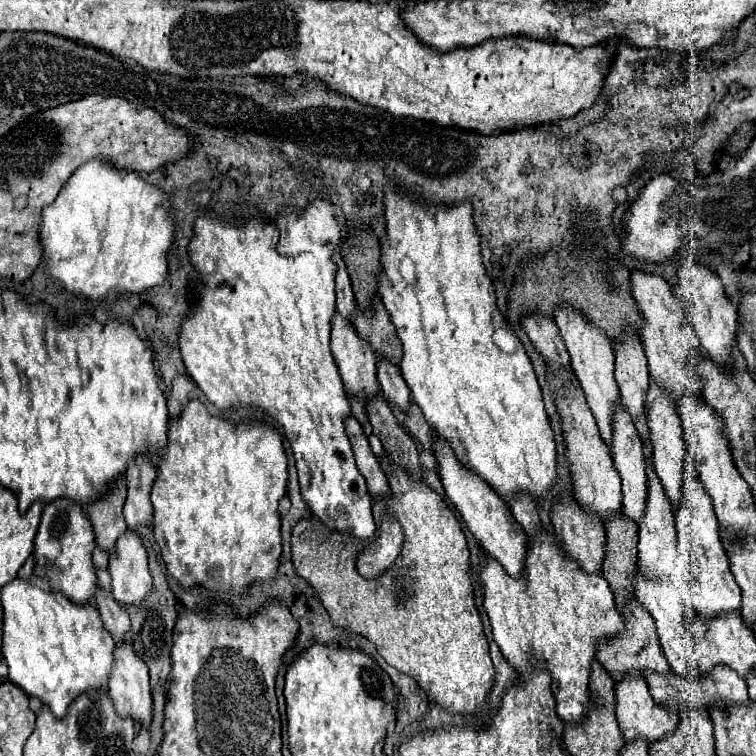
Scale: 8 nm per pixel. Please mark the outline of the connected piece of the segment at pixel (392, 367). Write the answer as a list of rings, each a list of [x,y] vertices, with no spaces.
[[[378,358],[378,364],[376,364],[376,376],[378,376],[378,382],[382,386],[382,392],[384,392],[384,398],[394,404],[394,408],[398,410],[406,410],[408,408],[408,402],[410,402],[410,390],[398,370],[396,364],[392,364],[388,358]]]

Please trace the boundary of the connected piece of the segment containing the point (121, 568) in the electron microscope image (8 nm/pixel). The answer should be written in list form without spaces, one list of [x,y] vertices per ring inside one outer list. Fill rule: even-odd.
[[[126,530],[108,558],[108,572],[112,576],[112,592],[116,602],[124,606],[140,606],[152,588],[148,572],[148,556],[136,532]]]

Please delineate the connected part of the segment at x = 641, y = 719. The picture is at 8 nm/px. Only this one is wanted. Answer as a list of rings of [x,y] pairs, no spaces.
[[[628,674],[628,678],[624,678],[624,682],[616,682],[614,696],[616,696],[616,716],[620,722],[620,730],[624,732],[624,740],[644,738],[646,742],[654,742],[676,730],[676,724],[678,724],[676,712],[654,702],[654,698],[646,686],[646,680],[640,678],[640,674]]]

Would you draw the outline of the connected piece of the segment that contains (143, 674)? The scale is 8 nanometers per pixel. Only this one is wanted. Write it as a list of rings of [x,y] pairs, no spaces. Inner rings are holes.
[[[116,642],[116,658],[108,692],[120,716],[132,716],[148,726],[152,720],[152,696],[148,684],[148,666],[134,654],[132,642]]]

